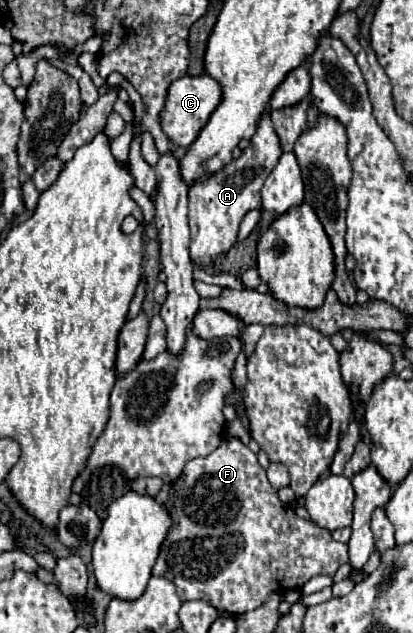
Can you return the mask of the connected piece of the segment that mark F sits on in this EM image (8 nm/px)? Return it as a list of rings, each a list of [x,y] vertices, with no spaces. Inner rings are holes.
[[[233,436],[225,438],[209,456],[193,458],[185,464],[183,476],[173,484],[173,492],[165,506],[171,514],[171,528],[161,544],[153,574],[171,580],[177,586],[181,602],[203,600],[215,608],[243,614],[259,608],[273,592],[299,590],[307,580],[319,574],[335,576],[339,566],[349,560],[347,544],[333,540],[329,530],[299,518],[293,506],[279,500],[257,456]]]

